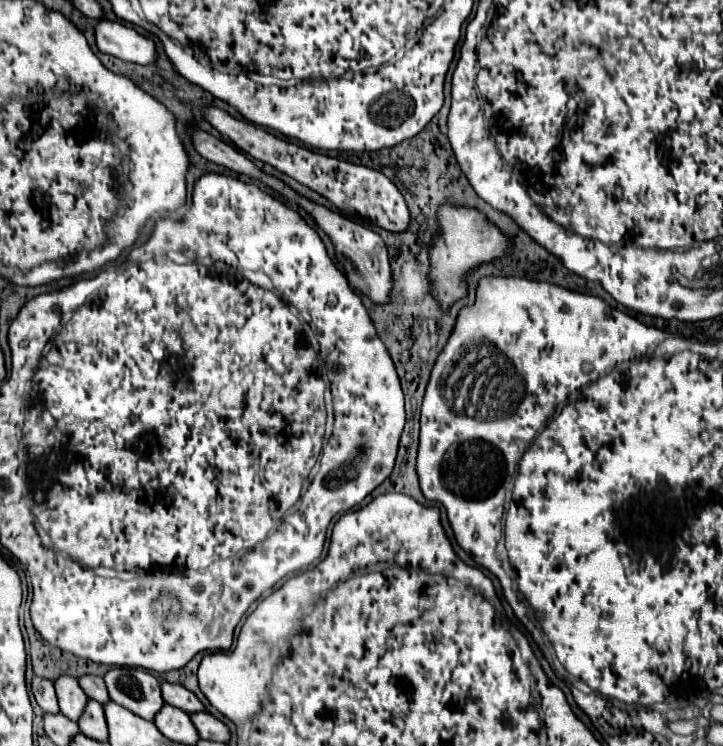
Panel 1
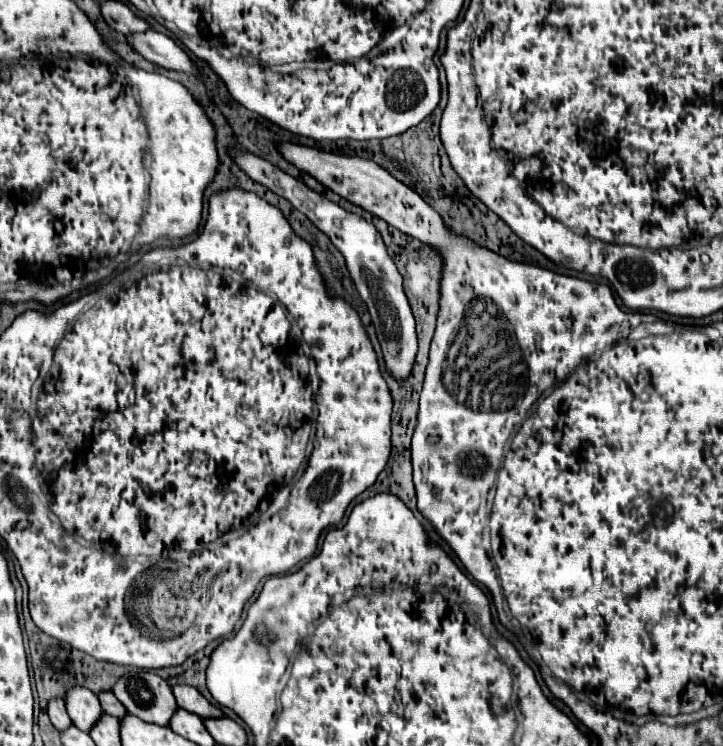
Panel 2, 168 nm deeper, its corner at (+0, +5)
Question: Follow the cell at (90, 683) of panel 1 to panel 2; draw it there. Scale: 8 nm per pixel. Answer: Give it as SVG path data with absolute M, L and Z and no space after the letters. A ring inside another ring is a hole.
M99 691L97 697L99 697L101 707L103 707L105 713L115 715L115 717L123 717L125 715L125 707L115 699L115 695L111 691Z

